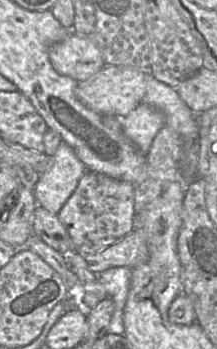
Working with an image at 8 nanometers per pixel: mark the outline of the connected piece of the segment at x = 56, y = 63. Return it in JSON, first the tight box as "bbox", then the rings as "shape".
{"bbox":[49,30,105,82],"shape":[[[71,30],[62,41],[49,48],[49,59],[58,74],[77,82],[86,81],[105,66],[91,36],[80,36]]]}

